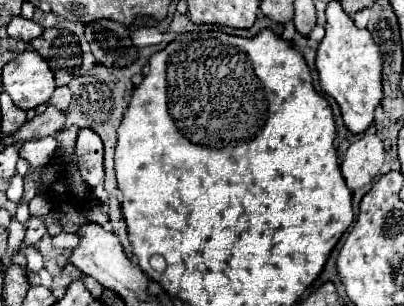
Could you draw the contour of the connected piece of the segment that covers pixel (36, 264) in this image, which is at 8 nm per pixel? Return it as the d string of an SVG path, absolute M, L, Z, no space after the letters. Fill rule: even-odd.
M22 244L20 252L28 258L28 270L30 270L30 272L40 272L40 270L42 270L42 256L40 256L40 252L38 252L36 248L30 250L30 246L24 246L24 244Z

